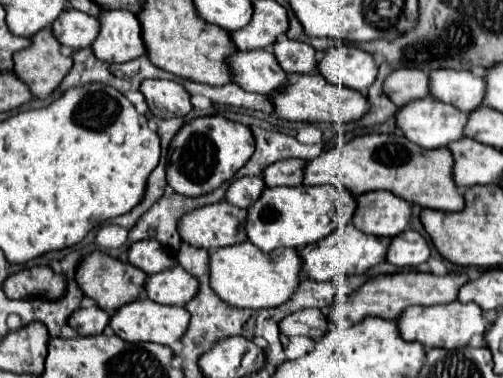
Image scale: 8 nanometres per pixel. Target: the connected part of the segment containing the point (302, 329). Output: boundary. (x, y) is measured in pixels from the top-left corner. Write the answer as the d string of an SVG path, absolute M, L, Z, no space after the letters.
M308 308L286 316L278 326L284 336L310 336L318 340L320 334L326 334L330 322L318 308Z

